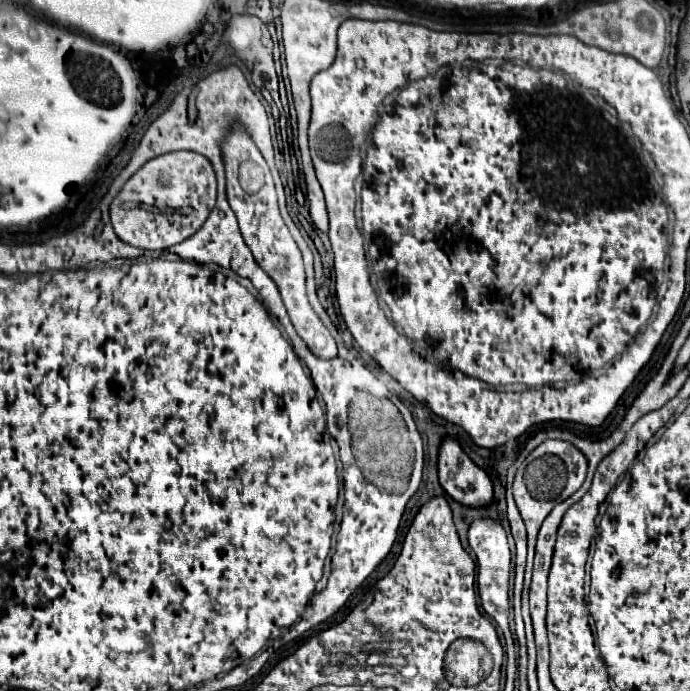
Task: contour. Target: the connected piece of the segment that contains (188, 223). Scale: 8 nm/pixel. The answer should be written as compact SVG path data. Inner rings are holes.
M177 150L149 160L131 176L111 202L111 222L123 242L147 250L165 250L193 236L209 218L215 202L217 180L211 162L199 152Z

